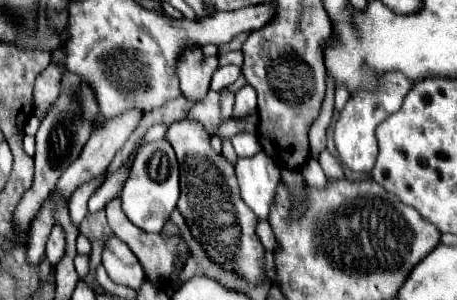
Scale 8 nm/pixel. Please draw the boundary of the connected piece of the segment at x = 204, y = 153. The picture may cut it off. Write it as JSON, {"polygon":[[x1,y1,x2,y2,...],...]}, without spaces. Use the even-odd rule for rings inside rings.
{"polygon":[[193,120,173,124,165,138,175,148,179,160,181,196,177,208,187,220,187,226,191,228,195,240,205,248,213,262,235,270,237,274,243,274,249,282,263,282,265,250,255,234,257,216,251,212,251,208,247,208,247,204,239,196,233,166,221,154,215,154,211,150,207,130]]}

